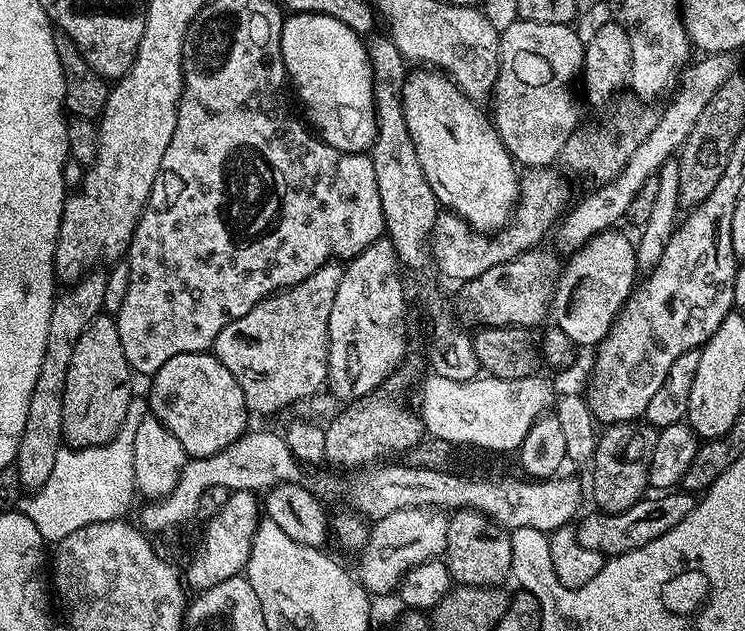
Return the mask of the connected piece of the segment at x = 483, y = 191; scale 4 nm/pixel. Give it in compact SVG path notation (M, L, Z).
M427 66L409 71L402 90L402 110L406 114L406 130L410 130L410 138L414 138L414 150L418 150L418 162L422 162L422 174L426 174L430 190L434 190L437 205L461 216L475 232L499 232L509 222L517 205L520 181L517 165L502 142L489 113L481 105L474 104L449 76Z

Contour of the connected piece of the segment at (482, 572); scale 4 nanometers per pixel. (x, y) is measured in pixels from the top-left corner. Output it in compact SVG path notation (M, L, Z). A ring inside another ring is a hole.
M471 510L451 513L443 554L453 581L465 588L495 588L507 585L512 576L510 535L499 524Z

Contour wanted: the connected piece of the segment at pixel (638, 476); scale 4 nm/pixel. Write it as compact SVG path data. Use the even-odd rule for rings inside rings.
M627 420L621 424L607 425L603 431L604 433L602 431L599 433L596 449L590 461L590 468L592 468L590 500L597 504L595 507L601 512L630 510L630 506L634 506L638 501L645 499L646 493L649 491L648 467L650 466L650 458L654 458L654 446L658 442L658 429L647 422Z

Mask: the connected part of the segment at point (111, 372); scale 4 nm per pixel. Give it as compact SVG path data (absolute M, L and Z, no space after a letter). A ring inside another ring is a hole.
M101 314L82 330L82 338L70 354L70 370L66 370L66 386L62 398L62 430L64 444L69 448L97 448L109 444L120 432L123 424L129 422L128 408L134 401L132 395L132 367L126 362L126 350L122 350L122 338L118 338L115 315Z

